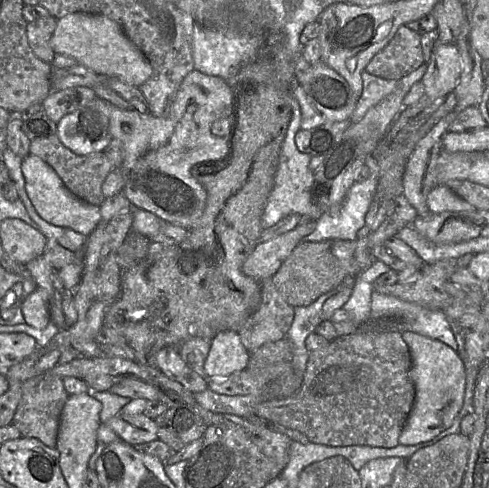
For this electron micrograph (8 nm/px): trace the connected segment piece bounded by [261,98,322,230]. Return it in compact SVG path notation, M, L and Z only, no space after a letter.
M291 98L291 109L291 121L282 143L279 165L274 177L274 188L268 198L261 218L261 225L264 230L275 225L282 218L290 214L299 214L316 220L322 216L321 211L311 200L314 172L310 169L309 163L312 156L300 152L295 144L295 135L301 129L301 109L294 98Z

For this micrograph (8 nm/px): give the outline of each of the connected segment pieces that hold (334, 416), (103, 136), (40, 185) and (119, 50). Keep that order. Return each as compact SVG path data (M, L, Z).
M371 332L338 336L318 350L310 352L303 380L298 391L290 397L271 399L258 403L254 408L254 415L261 420L274 422L303 433L310 442L326 446L367 445L374 447L392 448L399 443L399 435L406 423L415 397L414 384L410 378L412 366L411 354L407 343L400 332Z
M96 97L65 115L57 124L61 143L80 156L104 152L112 140L109 131L111 107L108 101Z
M29 154L22 159L22 173L25 189L37 213L47 222L69 228L89 236L101 222L100 207L80 200L64 185L55 170L38 156Z
M74 12L59 18L51 46L55 54L73 58L78 65L98 75L117 78L134 87L140 87L152 75L152 66L141 50L128 39L117 22L103 15Z

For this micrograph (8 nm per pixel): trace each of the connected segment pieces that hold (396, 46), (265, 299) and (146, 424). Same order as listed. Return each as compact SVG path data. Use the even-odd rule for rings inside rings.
M403 25L364 70L376 77L399 81L423 63L421 35Z
M272 278L264 279L261 282L260 305L238 331L242 344L252 353L268 342L286 338L294 314L294 306L284 299Z
M119 411L103 424L131 445L158 439L156 422L144 413L129 415Z

